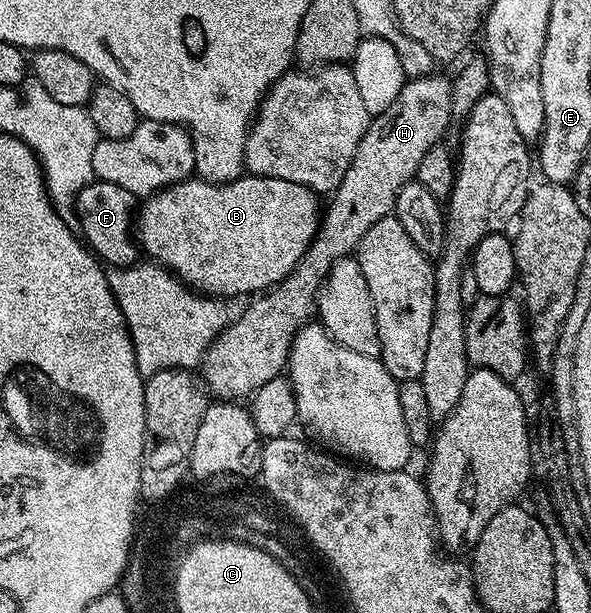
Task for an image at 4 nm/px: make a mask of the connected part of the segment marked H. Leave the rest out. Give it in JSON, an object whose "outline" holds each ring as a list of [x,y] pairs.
{"outline":[[[439,73],[424,75],[420,79],[408,79],[404,88],[394,97],[390,106],[375,116],[369,122],[362,141],[358,141],[358,149],[354,149],[354,161],[350,161],[350,169],[346,169],[346,177],[331,192],[332,199],[322,211],[322,218],[319,227],[316,228],[316,236],[312,244],[302,253],[302,257],[294,265],[294,269],[282,282],[276,284],[267,293],[261,294],[253,307],[248,307],[240,316],[235,316],[234,321],[229,322],[224,332],[218,335],[208,347],[202,360],[202,383],[205,388],[217,400],[240,401],[245,397],[256,394],[266,381],[278,377],[288,366],[288,354],[292,348],[292,338],[298,333],[298,329],[313,318],[318,307],[318,296],[328,275],[340,259],[349,258],[359,248],[362,237],[378,225],[387,215],[393,214],[396,210],[398,193],[407,183],[413,182],[416,177],[416,170],[422,161],[422,157],[431,147],[441,142],[448,131],[448,122],[453,122],[452,113],[452,85],[453,80]]]}

